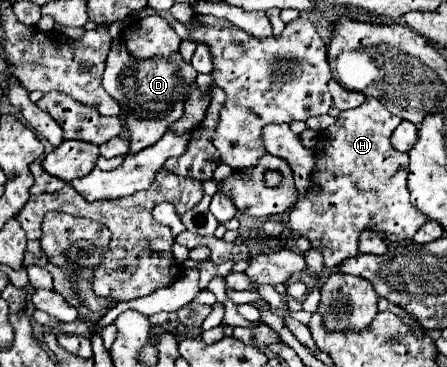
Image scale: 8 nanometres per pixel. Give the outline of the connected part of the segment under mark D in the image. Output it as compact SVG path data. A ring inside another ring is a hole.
M119 38L113 40L113 46L107 58L103 88L123 106L121 116L125 120L125 128L131 138L133 154L161 140L167 128L183 116L187 92L191 84L195 84L195 76L197 76L195 68L189 62L185 62L179 52L173 52L167 58L155 56L147 60L137 60L127 50L125 40L119 40Z

